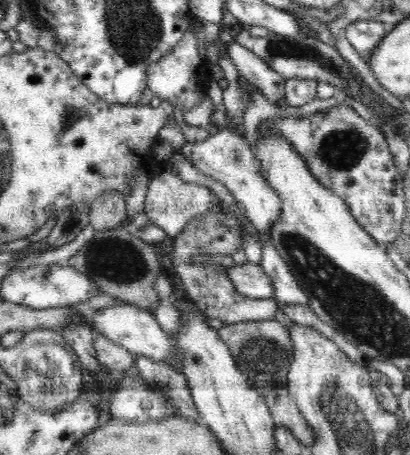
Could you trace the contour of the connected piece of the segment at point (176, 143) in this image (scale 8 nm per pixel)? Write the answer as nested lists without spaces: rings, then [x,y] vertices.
[[[215,128],[206,140],[202,142],[187,142],[183,139],[172,139],[166,134],[161,134],[158,144],[152,148],[152,153],[159,161],[169,159],[176,152],[183,154],[193,166],[202,174],[212,176],[228,188],[238,204],[245,210],[245,216],[252,222],[258,233],[269,233],[270,228],[278,222],[282,212],[282,199],[274,191],[266,177],[262,175],[260,161],[256,162],[252,146],[242,135],[231,131],[229,128]]]

